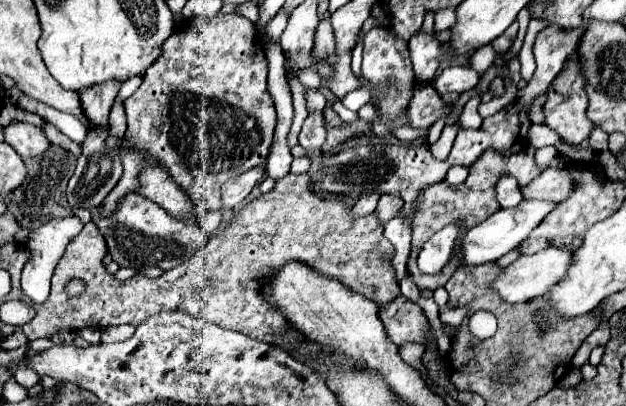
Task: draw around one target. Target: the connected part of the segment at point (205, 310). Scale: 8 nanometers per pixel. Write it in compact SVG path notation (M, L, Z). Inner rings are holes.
M309 174L285 176L283 180L277 182L275 190L271 190L269 194L261 194L257 200L245 204L241 212L233 218L233 222L223 232L215 234L207 242L207 246L193 256L193 260L187 260L153 280L137 274L131 280L121 282L113 274L109 274L103 264L103 258L107 254L105 238L99 234L95 222L87 222L85 228L79 232L79 236L75 236L65 248L65 254L61 256L53 272L49 298L43 304L33 304L35 318L23 326L25 336L29 340L37 340L37 338L47 338L61 328L81 330L91 326L91 328L103 330L107 326L121 326L121 324L137 326L139 322L143 322L155 312L185 310L191 316L207 318L209 322L221 328L237 330L251 338L259 338L261 342L275 344L277 332L281 332L281 328L293 328L293 326L289 324L289 320L285 320L285 316L281 316L281 312L277 312L277 308L273 308L273 304L269 304L269 300L265 300L263 284L267 278L271 278L277 270L281 270L291 260L301 262L313 270L319 270L323 272L323 276L339 280L351 292L357 292L373 300L379 308L383 308L389 300L399 296L399 282L395 276L395 268L391 264L395 248L383 236L383 224L377 220L377 212L371 212L369 216L353 216L351 208L347 208L343 202L325 200L317 196L311 190L309 180L311 180ZM73 278L85 284L85 290L81 296L69 296L65 292L67 282L71 282Z

